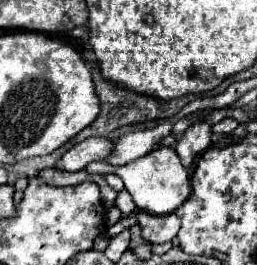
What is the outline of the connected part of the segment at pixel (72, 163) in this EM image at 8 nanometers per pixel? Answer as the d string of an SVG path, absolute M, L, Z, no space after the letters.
M89 138L85 142L75 144L69 152L65 152L55 162L55 168L63 170L63 172L85 170L85 166L89 162L95 162L95 160L105 162L111 154L111 148L113 148L113 142L109 138Z

